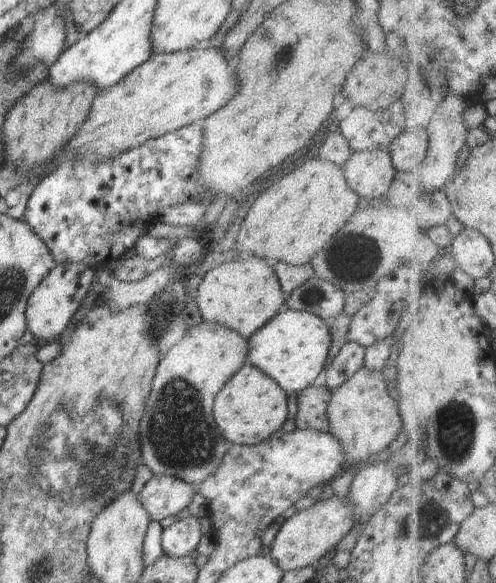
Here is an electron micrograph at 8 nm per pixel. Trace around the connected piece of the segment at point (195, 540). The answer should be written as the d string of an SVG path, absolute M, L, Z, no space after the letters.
M190 516L163 529L161 545L168 556L182 558L190 556L190 553L197 549L202 536L199 519Z

